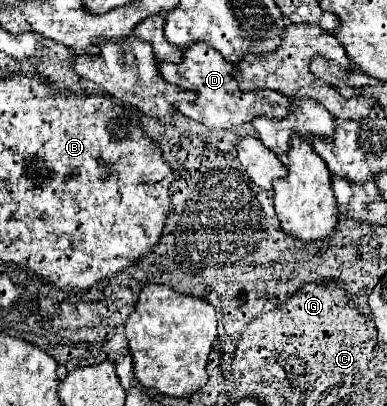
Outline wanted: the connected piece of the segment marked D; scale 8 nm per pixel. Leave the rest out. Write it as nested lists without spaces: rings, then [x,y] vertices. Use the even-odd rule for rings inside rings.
[[[197,41],[191,47],[183,49],[181,63],[162,62],[157,67],[163,79],[197,93],[195,101],[177,101],[175,109],[181,111],[185,117],[195,119],[195,121],[199,121],[211,129],[215,129],[215,127],[225,127],[225,129],[237,127],[237,125],[253,121],[253,117],[259,117],[259,115],[265,115],[269,119],[281,119],[289,113],[287,97],[283,97],[275,91],[257,89],[257,91],[245,91],[243,93],[237,85],[235,69],[231,67],[231,63],[225,61],[221,57],[221,53],[217,53],[217,49],[213,49],[205,41]]]

